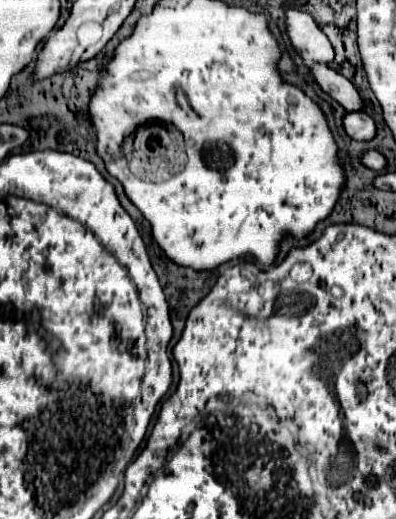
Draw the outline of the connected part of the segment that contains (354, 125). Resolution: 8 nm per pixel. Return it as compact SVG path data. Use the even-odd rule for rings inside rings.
M349 112L343 118L343 126L347 130L347 134L355 140L373 140L377 134L377 126L375 120L365 114L365 112Z

